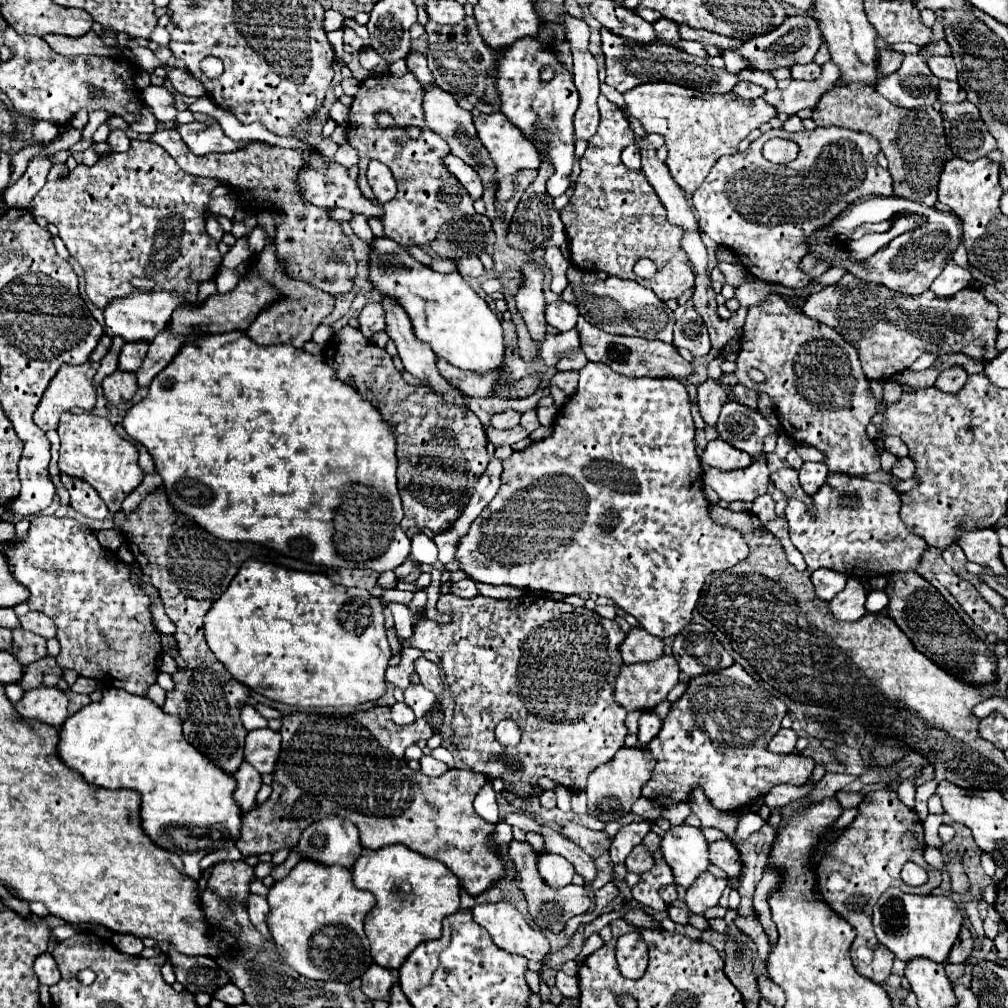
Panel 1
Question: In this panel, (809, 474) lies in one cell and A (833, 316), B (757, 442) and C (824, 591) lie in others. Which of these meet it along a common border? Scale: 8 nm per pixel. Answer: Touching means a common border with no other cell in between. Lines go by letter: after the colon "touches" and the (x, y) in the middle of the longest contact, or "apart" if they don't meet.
A: apart
B: apart
C: apart

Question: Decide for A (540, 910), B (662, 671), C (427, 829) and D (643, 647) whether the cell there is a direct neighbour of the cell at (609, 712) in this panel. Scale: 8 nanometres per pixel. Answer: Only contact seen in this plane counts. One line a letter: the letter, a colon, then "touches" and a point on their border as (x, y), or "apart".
A: apart
B: touches (612, 691)
C: touches (476, 771)
D: touches (619, 648)

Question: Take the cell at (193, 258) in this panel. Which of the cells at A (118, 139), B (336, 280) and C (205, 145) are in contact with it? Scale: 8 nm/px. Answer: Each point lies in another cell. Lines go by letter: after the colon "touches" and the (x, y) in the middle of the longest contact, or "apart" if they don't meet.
A: touches (124, 151)
B: touches (179, 165)
C: apart

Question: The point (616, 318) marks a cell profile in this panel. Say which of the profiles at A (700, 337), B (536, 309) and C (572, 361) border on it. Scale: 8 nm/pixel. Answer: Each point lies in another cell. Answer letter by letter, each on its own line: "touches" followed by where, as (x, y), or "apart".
A: touches (672, 332)
B: apart
C: apart

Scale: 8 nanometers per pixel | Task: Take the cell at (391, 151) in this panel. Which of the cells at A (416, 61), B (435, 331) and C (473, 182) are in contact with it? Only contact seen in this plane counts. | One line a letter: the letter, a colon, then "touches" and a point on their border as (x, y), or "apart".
A: touches (416, 78)
B: touches (395, 240)
C: touches (456, 177)

